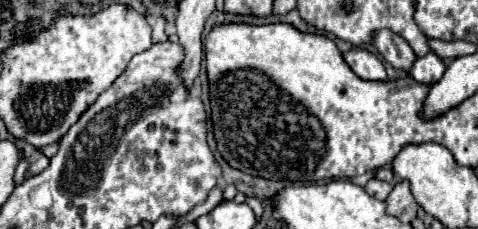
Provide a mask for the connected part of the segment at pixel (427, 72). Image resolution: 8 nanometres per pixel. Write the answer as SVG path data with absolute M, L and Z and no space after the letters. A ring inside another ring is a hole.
M426 53L424 57L416 57L412 69L410 69L410 75L418 81L418 83L436 83L442 79L446 71L446 61L436 55L436 53Z

